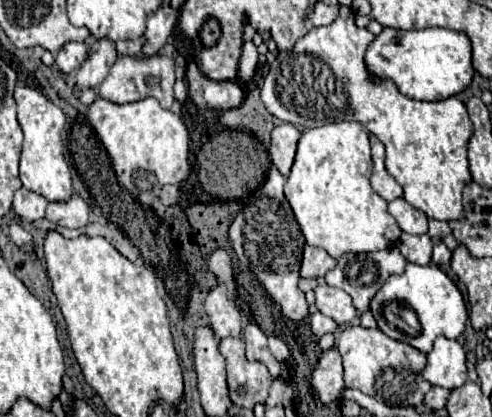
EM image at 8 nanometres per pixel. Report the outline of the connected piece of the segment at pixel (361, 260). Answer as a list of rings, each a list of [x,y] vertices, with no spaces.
[[[392,247],[390,257],[382,257],[382,255],[386,255],[386,253],[362,253],[362,255],[346,253],[346,255],[342,255],[342,257],[338,259],[336,267],[326,273],[324,279],[326,279],[328,285],[346,291],[346,293],[352,297],[354,307],[356,307],[360,313],[364,313],[364,311],[368,311],[368,303],[370,303],[370,299],[374,297],[374,293],[378,291],[378,287],[382,287],[386,275],[390,275],[390,273],[400,273],[400,271],[404,269],[404,265],[406,265],[406,259],[398,253],[396,247]]]

